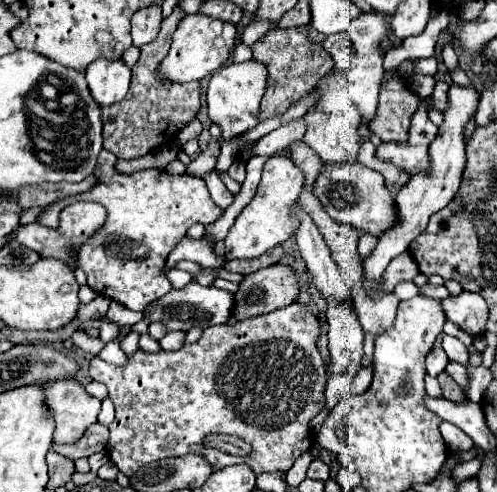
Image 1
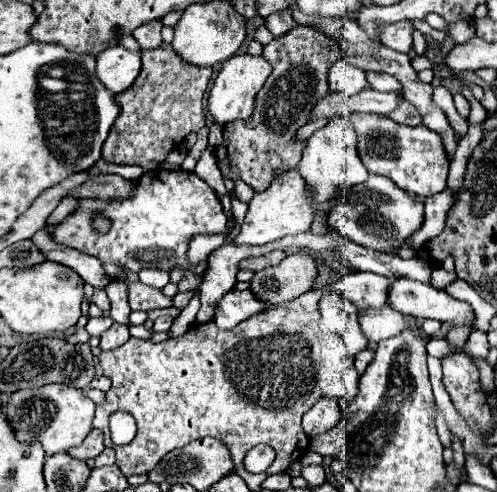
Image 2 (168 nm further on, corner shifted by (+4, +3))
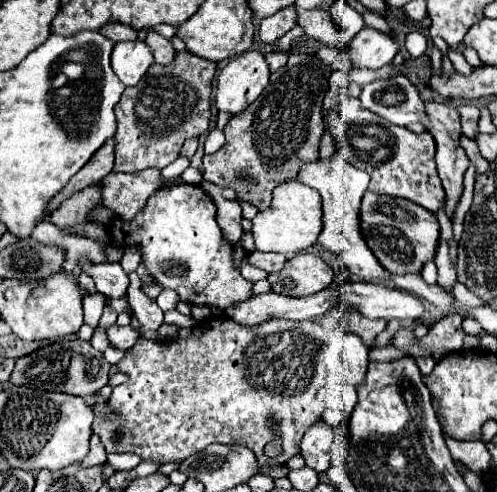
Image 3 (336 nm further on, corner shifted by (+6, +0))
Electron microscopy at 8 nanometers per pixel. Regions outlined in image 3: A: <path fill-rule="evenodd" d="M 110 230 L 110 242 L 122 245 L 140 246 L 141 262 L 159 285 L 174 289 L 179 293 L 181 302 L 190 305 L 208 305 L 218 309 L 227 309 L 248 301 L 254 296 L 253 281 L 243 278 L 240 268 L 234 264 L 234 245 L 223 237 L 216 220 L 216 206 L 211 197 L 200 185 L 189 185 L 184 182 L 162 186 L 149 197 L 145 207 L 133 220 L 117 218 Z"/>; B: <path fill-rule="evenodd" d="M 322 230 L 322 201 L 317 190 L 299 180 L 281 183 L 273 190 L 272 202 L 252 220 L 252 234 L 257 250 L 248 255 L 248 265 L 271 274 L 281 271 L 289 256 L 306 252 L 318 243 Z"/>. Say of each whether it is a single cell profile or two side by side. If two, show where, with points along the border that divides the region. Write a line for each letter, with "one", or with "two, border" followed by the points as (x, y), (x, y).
A: one
B: two, border (257, 250), (280, 252), (287, 257)

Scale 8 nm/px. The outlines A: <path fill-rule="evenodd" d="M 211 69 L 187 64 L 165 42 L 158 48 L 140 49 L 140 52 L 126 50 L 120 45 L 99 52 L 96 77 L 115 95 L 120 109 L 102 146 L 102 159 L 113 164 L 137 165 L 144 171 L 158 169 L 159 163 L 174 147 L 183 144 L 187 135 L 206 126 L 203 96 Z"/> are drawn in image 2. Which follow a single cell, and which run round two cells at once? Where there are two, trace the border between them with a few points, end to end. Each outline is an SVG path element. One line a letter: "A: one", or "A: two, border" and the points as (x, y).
A: two, border (140, 52), (140, 70), (136, 77), (128, 87), (115, 95)

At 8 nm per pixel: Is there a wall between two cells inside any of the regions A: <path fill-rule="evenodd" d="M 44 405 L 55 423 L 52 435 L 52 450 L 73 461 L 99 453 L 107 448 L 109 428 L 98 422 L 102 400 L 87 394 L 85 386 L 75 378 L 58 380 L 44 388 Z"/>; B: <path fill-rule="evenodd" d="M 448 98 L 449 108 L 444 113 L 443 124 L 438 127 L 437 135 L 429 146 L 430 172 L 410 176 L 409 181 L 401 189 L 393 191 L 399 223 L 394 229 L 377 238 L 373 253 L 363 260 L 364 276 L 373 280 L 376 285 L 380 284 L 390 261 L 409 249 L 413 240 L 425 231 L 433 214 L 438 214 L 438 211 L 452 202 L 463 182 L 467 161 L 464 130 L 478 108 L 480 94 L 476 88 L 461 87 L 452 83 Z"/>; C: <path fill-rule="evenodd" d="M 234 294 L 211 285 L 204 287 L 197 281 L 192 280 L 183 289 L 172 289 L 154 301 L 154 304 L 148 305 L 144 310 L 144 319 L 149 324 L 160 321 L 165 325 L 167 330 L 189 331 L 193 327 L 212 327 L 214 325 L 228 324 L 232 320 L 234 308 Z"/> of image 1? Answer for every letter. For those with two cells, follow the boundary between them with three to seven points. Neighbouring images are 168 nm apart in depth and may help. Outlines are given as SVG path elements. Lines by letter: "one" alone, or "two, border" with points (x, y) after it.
A: two, border (97, 422), (95, 421), (72, 444), (52, 444)
B: one
C: one

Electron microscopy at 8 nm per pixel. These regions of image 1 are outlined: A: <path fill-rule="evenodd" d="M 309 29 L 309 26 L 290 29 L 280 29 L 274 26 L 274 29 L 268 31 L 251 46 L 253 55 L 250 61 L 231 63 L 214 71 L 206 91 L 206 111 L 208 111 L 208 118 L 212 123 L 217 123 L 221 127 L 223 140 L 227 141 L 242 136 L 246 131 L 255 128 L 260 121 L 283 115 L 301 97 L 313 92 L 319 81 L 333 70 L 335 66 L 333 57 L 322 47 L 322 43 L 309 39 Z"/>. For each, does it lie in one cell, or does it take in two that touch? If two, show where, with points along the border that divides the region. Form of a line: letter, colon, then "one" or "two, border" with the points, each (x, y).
A: two, border (251, 58), (261, 62), (267, 70), (266, 87), (258, 111), (260, 120)

